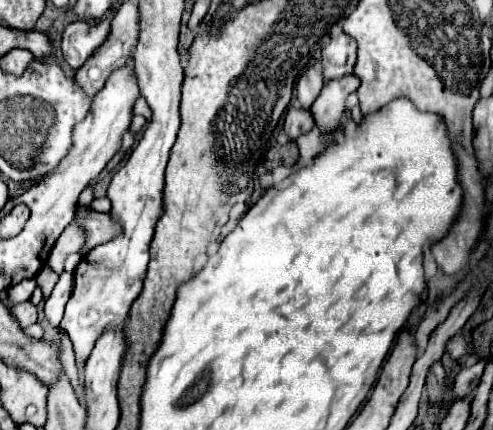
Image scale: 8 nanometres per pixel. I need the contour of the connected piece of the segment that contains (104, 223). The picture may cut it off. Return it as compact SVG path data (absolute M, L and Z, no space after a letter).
M77 203L75 207L75 217L73 221L83 229L85 233L85 243L79 249L79 255L87 255L95 245L101 245L109 241L113 235L119 233L119 227L111 221L109 213L97 213L89 207L83 207Z

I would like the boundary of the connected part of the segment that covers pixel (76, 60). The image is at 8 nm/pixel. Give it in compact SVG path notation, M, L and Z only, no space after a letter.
M111 15L99 23L75 21L65 27L61 47L63 47L65 61L73 69L79 69L93 55L93 51L107 39L109 23L111 23Z

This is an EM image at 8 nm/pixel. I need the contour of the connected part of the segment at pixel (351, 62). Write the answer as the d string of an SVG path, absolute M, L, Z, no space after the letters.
M341 33L337 37L331 37L321 57L325 81L333 81L333 79L351 75L355 67L355 55L357 55L357 43L349 35Z

